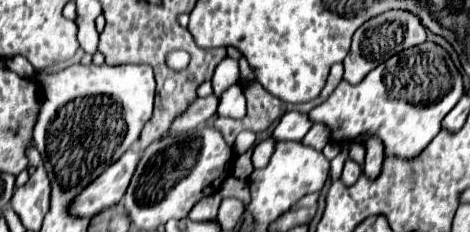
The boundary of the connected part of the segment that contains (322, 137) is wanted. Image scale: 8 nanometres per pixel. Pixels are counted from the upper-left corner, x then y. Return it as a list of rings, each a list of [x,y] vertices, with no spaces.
[[[313,124],[313,128],[307,132],[307,136],[305,136],[301,142],[316,150],[322,151],[325,145],[329,142],[330,137],[331,131],[325,124]]]

